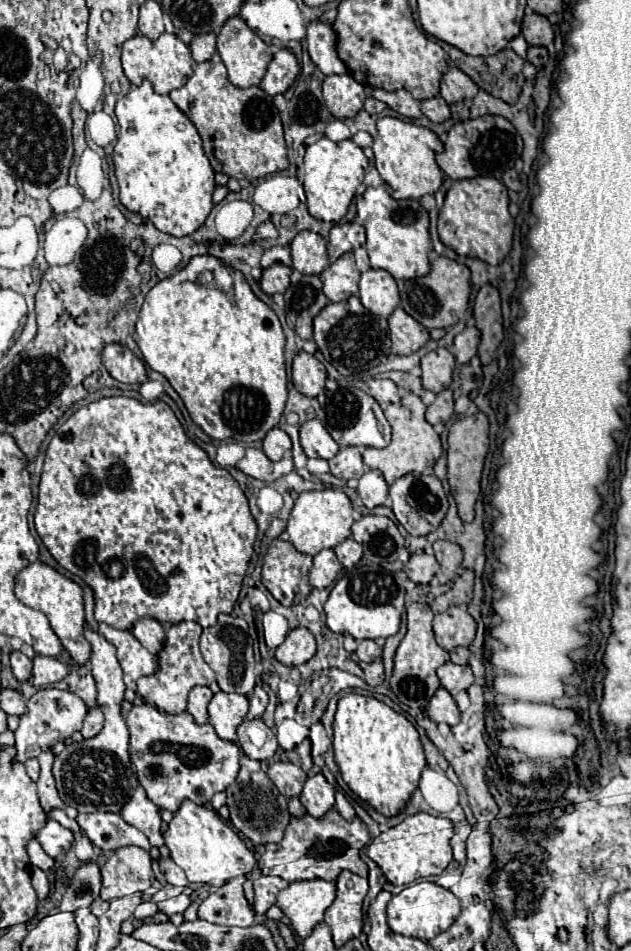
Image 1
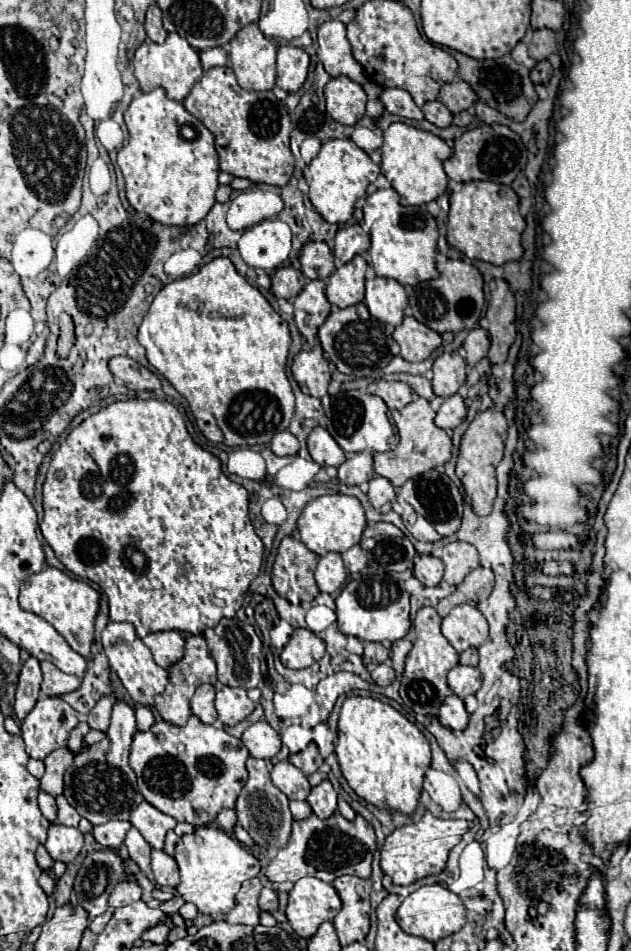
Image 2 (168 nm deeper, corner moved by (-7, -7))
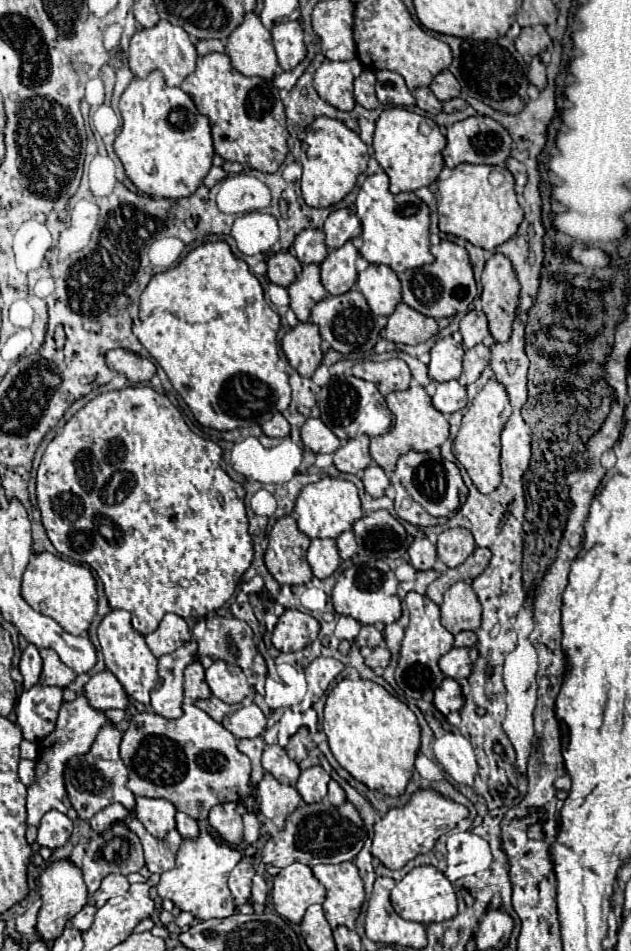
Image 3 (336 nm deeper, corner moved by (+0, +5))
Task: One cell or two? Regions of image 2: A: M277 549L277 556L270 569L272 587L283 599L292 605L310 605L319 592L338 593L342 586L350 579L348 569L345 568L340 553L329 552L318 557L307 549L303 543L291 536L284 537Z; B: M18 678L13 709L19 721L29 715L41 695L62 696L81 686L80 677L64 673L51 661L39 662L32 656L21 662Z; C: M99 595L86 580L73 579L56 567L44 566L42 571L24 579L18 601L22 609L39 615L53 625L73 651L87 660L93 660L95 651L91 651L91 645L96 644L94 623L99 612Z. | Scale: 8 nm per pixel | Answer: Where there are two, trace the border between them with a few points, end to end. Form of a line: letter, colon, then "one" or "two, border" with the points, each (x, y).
A: two, border (320, 558), (314, 568), (314, 580), (320, 590)
B: two, border (40, 662), (41, 682), (39, 692), (41, 694)
C: one

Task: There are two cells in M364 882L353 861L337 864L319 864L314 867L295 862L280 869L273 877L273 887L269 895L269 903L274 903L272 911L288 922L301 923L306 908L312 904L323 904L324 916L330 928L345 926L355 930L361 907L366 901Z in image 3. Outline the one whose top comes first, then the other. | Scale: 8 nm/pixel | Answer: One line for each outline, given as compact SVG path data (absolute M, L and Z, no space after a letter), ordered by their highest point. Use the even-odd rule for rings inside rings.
M353 861L311 867L316 880L326 889L324 916L330 928L345 926L355 930L361 907L366 901L364 882Z
M295 862L280 869L273 877L269 903L272 911L288 922L301 923L306 908L312 904L324 904L326 889L316 880L311 867Z

